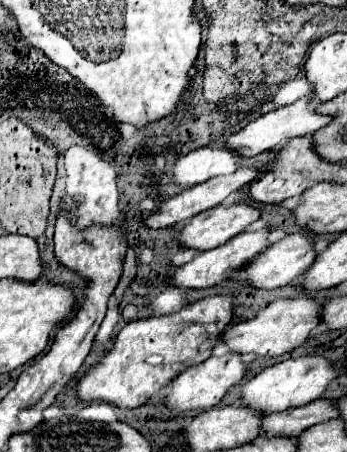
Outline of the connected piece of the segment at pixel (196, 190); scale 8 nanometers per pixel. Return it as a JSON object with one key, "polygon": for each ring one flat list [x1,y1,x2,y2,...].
{"polygon":[[240,167,238,171,234,171,234,173,230,173,230,175,212,177,212,179,208,179,208,181,204,181,204,183,198,183,198,185,194,185,194,187,190,187,190,189,186,189,186,191,174,195,174,197,166,199,166,201,160,205,158,213,154,213,154,215,146,221,146,225,152,227,152,229,172,227,172,225,176,225,176,223,180,223,180,221,184,221,184,219,190,219,190,217,194,217,194,215,198,215,198,213,210,209,210,207,216,207,216,205,222,203,232,191,236,191,236,189,240,189,240,187,244,187,244,185,250,185,250,183,256,181,260,175,262,175,260,169,254,169,254,167]]}

